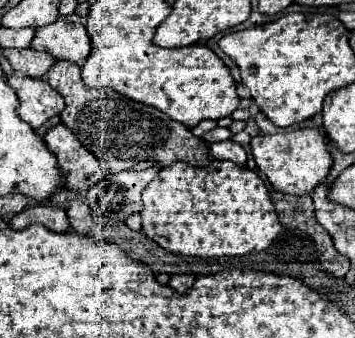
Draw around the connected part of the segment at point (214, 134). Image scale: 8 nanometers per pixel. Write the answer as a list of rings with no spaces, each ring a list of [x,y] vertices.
[[[215,127],[213,131],[209,131],[209,133],[203,135],[203,139],[205,139],[207,143],[211,143],[211,141],[225,141],[225,139],[229,139],[229,137],[231,137],[231,131],[225,129],[225,127]]]

